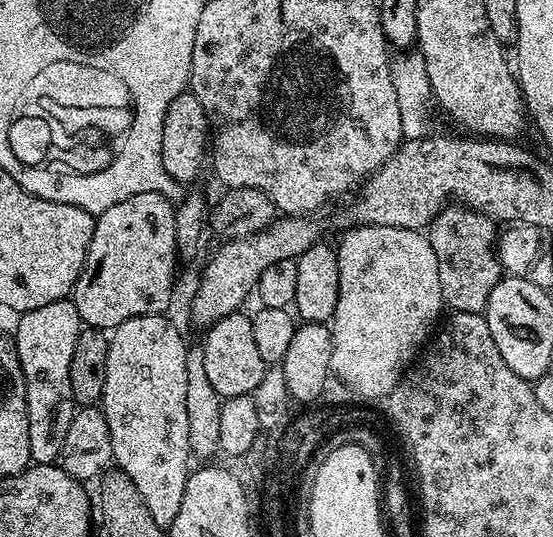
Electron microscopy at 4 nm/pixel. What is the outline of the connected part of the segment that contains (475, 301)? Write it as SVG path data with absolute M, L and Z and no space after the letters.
M448 206L442 212L438 212L429 225L429 239L433 246L433 254L437 254L437 266L441 274L441 294L443 295L444 305L448 309L456 312L483 312L489 302L489 294L493 294L493 286L497 286L497 282L501 279L501 269L499 267L499 258L497 255L497 224L491 217L474 212L472 208L464 208L462 206Z

